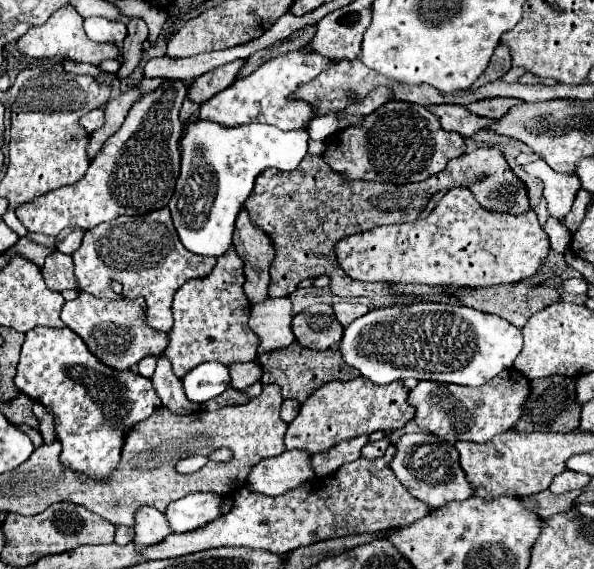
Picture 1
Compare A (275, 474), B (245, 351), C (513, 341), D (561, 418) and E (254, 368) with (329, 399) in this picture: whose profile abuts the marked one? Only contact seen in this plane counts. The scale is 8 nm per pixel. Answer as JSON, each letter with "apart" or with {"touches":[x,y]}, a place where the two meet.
{"A":{"touches":[300,449]},"B":"apart","C":{"touches":[380,384]},"D":"apart","E":"apart"}

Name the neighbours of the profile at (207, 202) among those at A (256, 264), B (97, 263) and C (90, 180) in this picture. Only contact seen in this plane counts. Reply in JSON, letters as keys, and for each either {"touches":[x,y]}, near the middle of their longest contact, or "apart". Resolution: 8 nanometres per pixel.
{"A":{"touches":[233,225]},"B":{"touches":[180,239]},"C":{"touches":[179,167]}}

